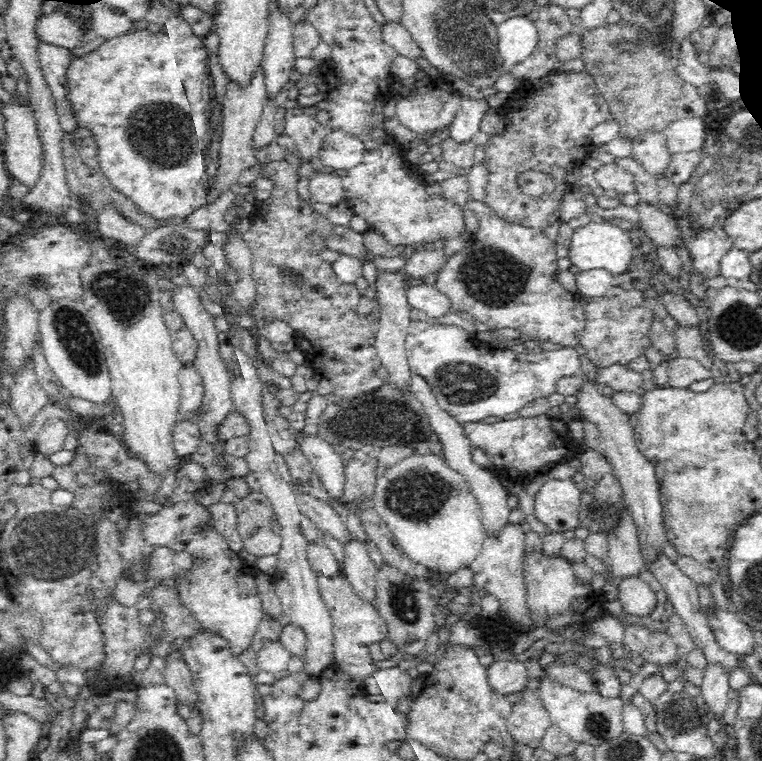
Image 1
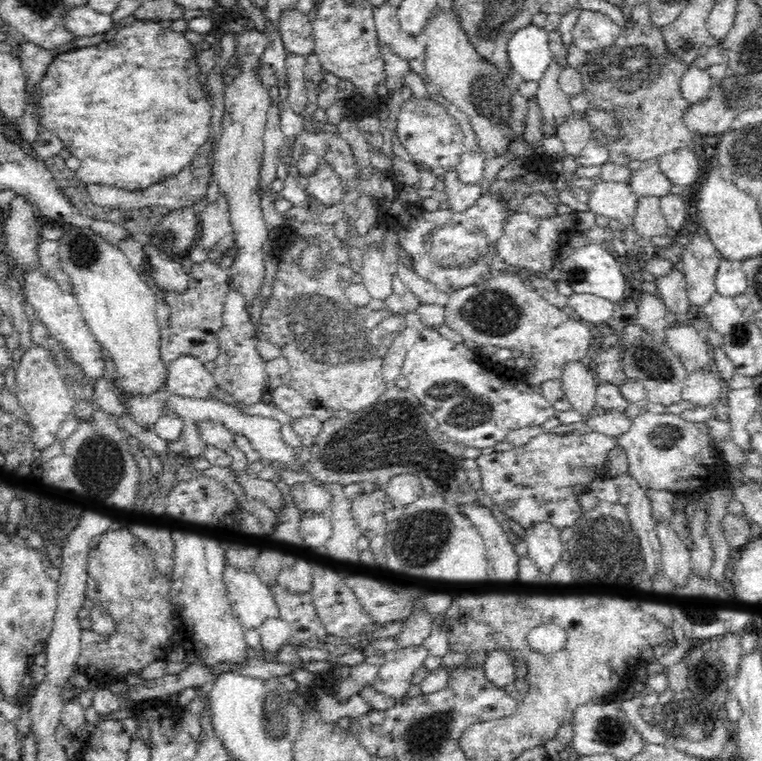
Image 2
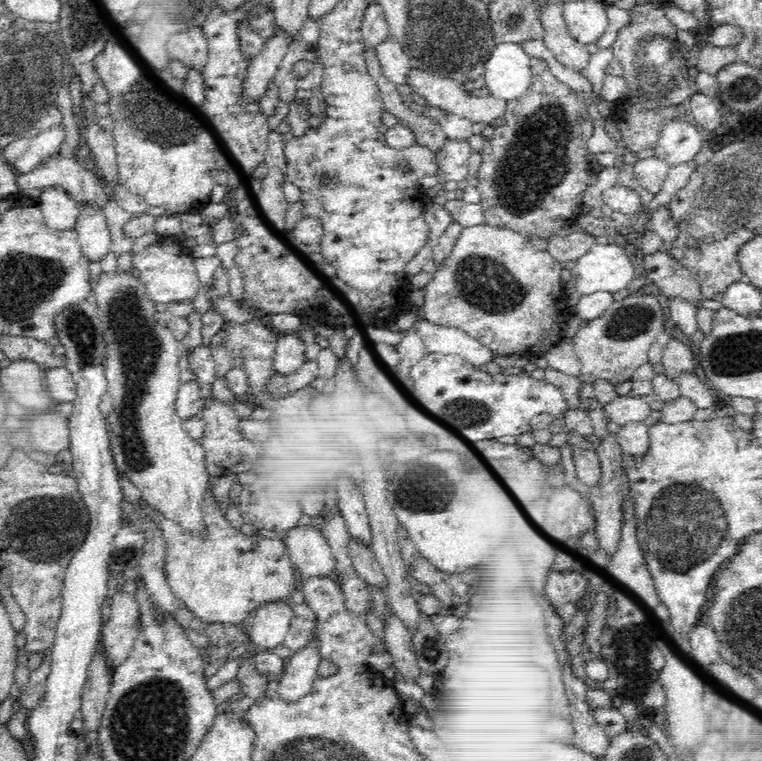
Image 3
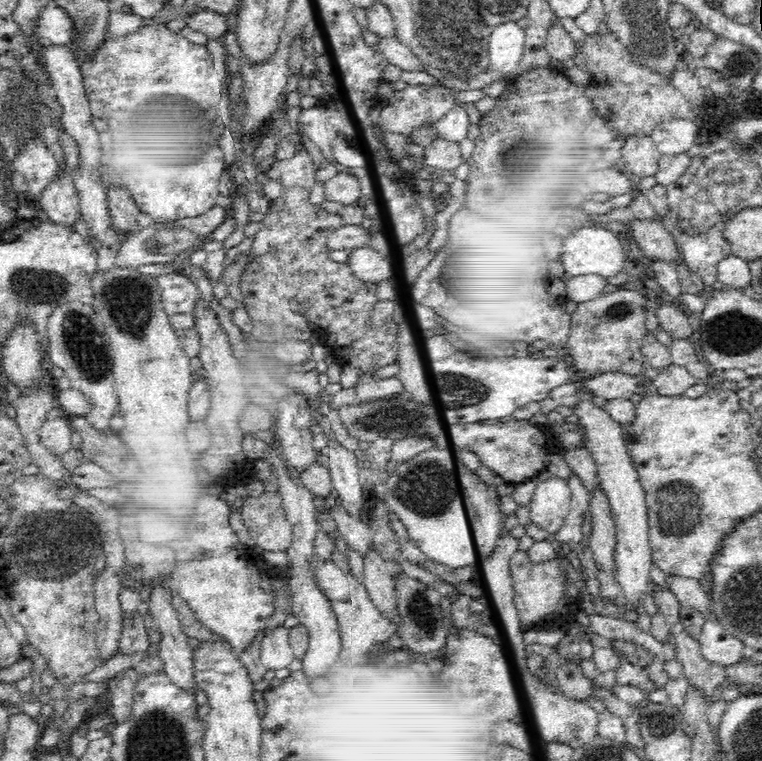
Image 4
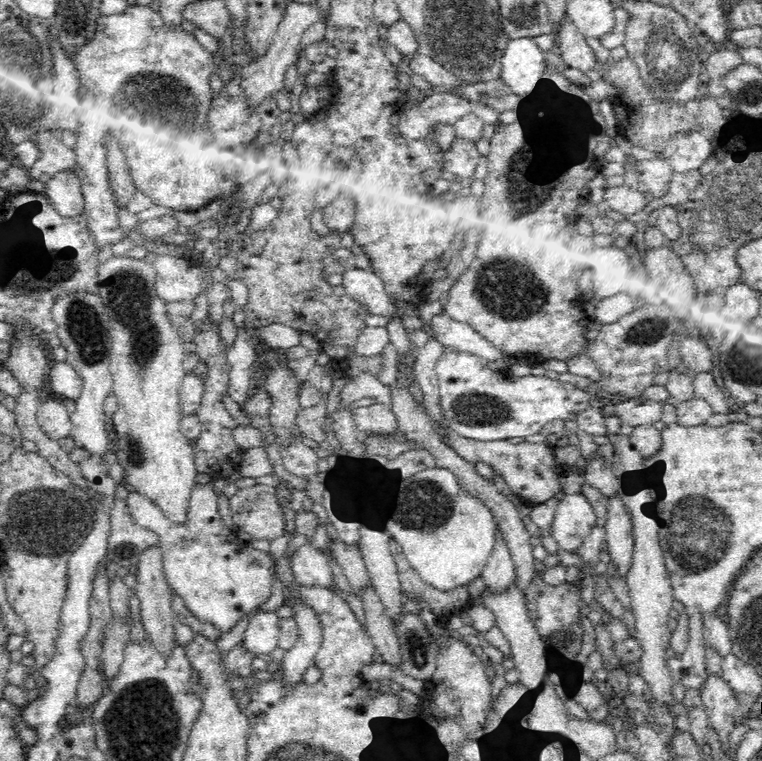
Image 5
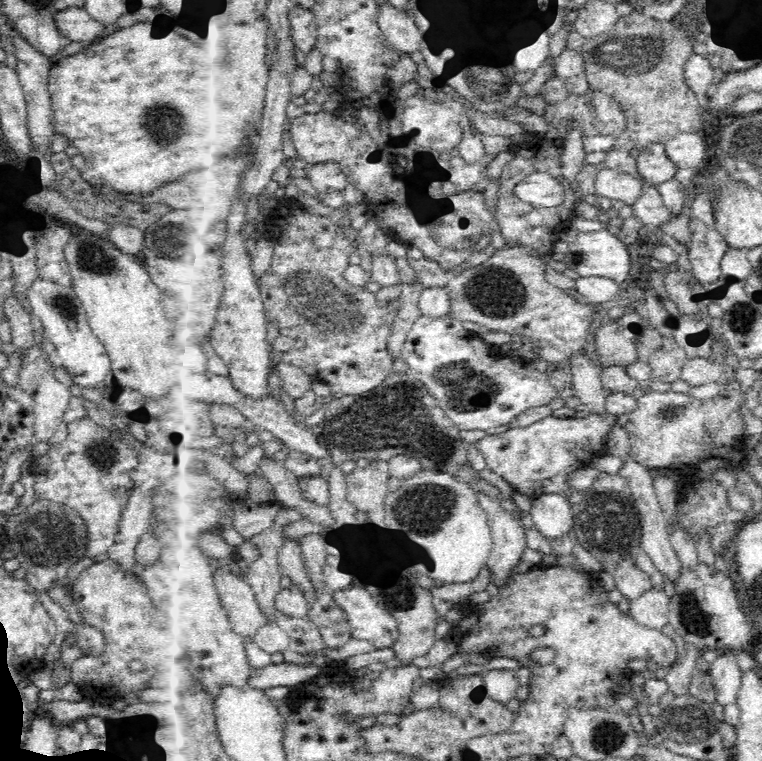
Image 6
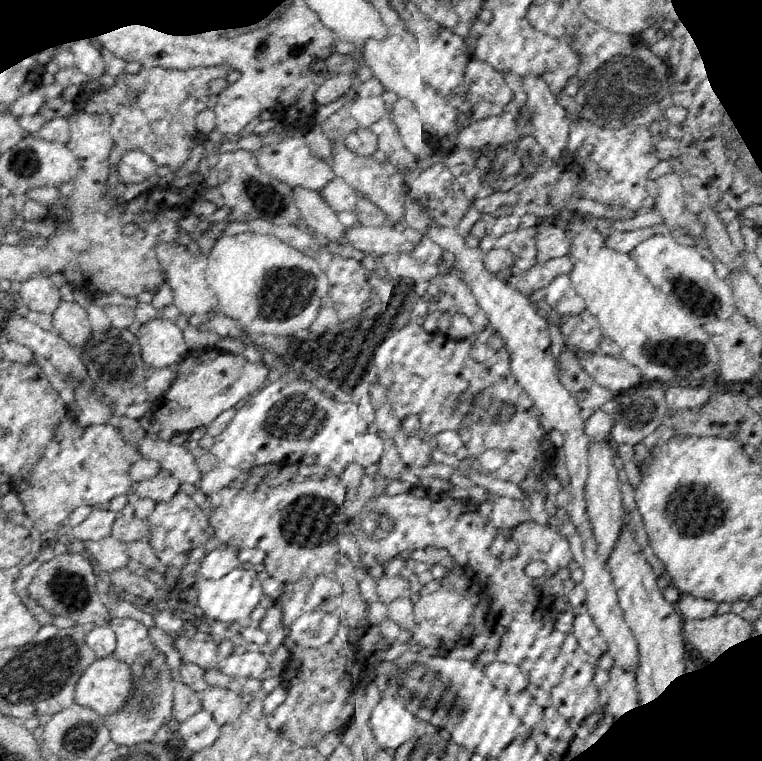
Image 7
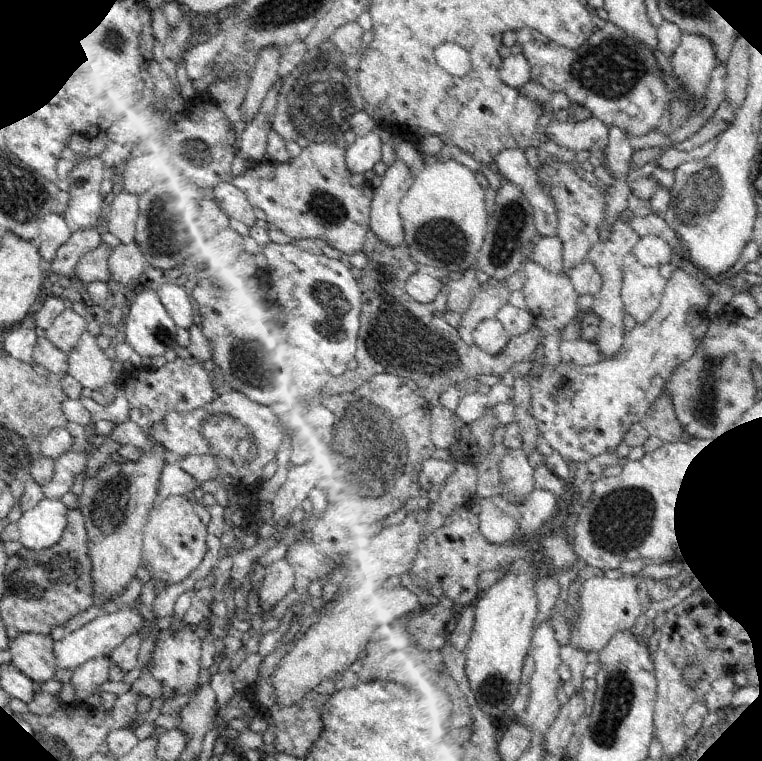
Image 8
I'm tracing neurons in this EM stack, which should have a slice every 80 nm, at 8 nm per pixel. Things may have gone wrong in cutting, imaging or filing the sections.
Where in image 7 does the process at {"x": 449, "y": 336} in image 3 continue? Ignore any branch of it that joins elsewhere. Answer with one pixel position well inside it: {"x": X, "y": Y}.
{"x": 363, "y": 448}

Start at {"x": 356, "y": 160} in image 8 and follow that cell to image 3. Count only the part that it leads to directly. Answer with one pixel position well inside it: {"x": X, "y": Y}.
{"x": 569, "y": 515}

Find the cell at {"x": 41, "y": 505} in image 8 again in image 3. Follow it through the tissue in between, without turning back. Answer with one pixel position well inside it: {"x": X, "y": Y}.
{"x": 507, "y": 75}

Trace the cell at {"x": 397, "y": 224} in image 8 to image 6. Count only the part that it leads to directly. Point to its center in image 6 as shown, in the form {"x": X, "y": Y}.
{"x": 508, "y": 537}

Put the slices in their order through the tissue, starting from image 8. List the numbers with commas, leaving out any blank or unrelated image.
8, 2, 6, 7, 1, 4, 5, 3

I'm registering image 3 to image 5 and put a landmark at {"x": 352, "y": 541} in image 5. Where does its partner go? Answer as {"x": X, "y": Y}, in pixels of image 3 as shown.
{"x": 361, "y": 529}

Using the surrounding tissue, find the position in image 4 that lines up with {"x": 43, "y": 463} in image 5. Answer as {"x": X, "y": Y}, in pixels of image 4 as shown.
{"x": 47, "y": 485}

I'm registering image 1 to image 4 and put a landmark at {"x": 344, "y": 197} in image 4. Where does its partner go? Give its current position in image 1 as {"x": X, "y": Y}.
{"x": 325, "y": 202}

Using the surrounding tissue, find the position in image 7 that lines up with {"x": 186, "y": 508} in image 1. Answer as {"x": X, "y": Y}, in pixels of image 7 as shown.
{"x": 516, "y": 179}

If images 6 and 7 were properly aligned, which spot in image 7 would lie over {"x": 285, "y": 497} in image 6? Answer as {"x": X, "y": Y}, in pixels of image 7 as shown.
{"x": 416, "y": 212}

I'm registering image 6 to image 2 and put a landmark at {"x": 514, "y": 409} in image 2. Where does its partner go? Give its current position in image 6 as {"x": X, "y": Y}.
{"x": 516, "y": 391}

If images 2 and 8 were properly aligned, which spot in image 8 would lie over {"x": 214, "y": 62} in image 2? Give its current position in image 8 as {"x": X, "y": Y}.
{"x": 283, "y": 735}

